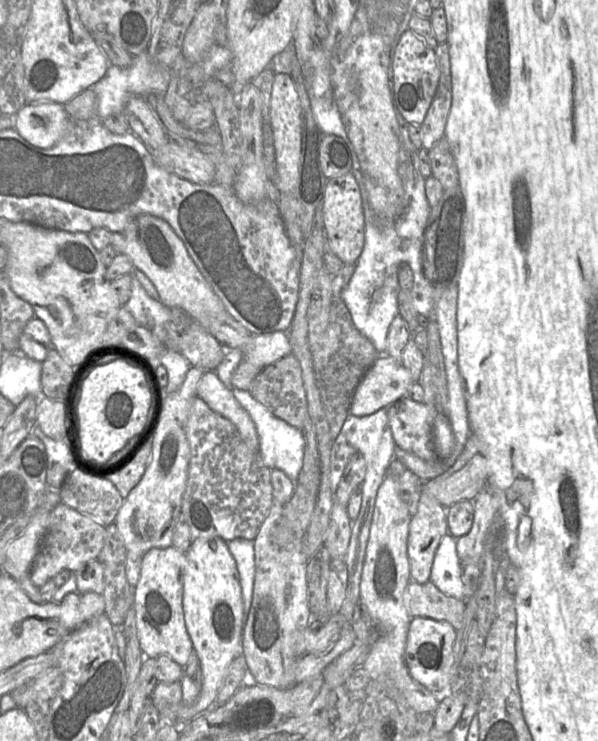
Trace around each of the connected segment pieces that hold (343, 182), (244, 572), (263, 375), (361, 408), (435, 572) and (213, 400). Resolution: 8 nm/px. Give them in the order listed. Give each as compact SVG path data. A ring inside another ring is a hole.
M348 172L342 176L328 179L322 204L326 247L342 260L345 265L355 264L365 243L365 218L362 195L355 176Z
M236 538L227 543L239 573L245 621L251 607L254 589L256 571L254 542L253 540Z
M291 353L261 370L252 381L248 391L274 416L295 428L303 430L305 419L308 417L307 396L302 379L301 365L295 355Z
M380 355L356 387L349 414L363 417L387 409L405 397L412 383L410 373L399 362Z
M449 533L441 539L437 548L429 581L450 597L464 601L467 598L461 577L456 539Z
M215 371L203 373L196 386L195 395L211 410L228 419L236 427L248 448L258 453L259 438L253 420L233 396L232 387L226 387Z

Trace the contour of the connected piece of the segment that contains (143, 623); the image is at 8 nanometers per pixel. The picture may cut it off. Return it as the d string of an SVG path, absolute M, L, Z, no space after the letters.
M173 546L152 548L142 555L139 581L133 588L137 635L143 654L153 658L169 655L181 667L187 664L194 650L183 610L185 565L186 552Z

